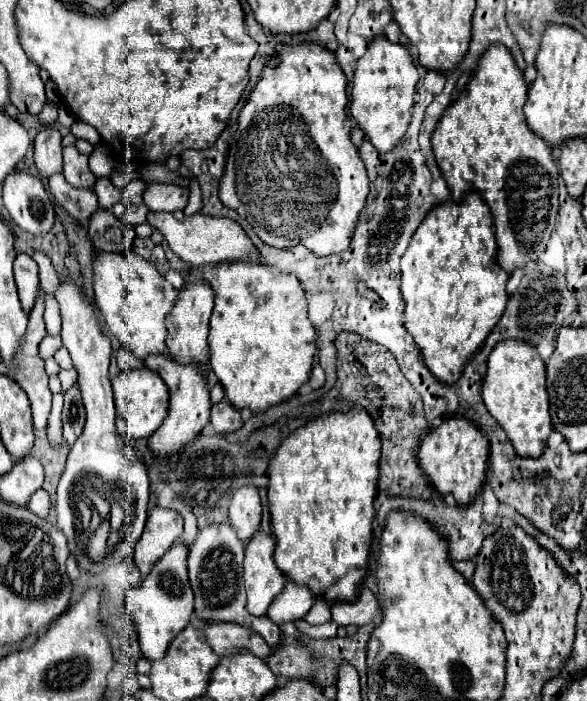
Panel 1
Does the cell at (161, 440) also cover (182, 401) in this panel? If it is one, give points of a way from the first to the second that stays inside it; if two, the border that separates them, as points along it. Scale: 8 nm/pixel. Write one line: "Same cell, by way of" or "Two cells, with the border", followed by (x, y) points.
Same cell, by way of (172, 422)

